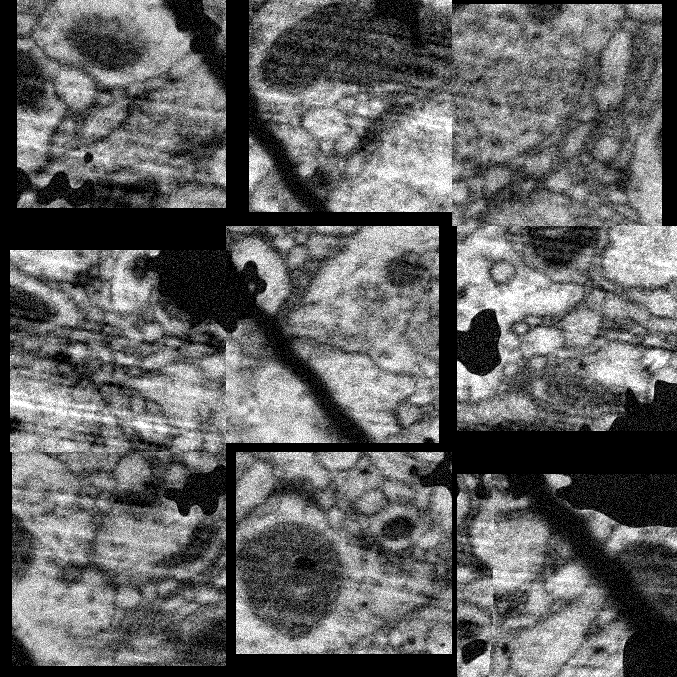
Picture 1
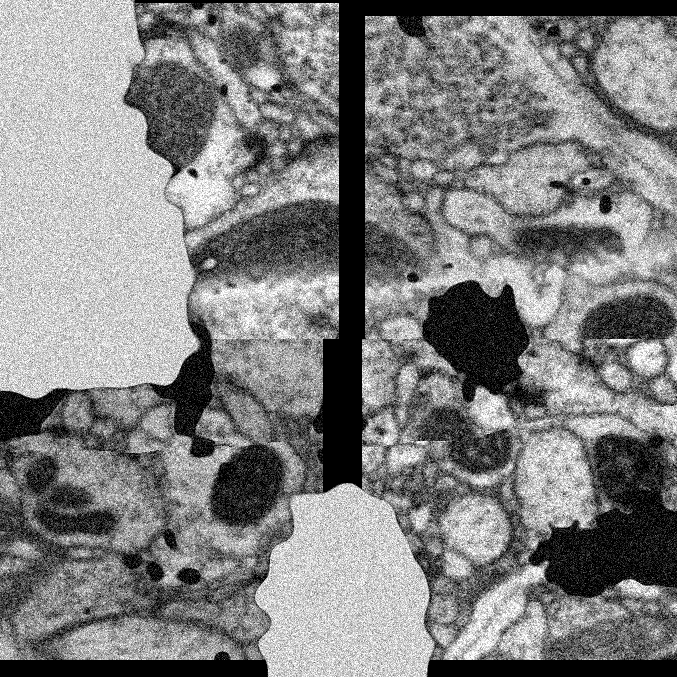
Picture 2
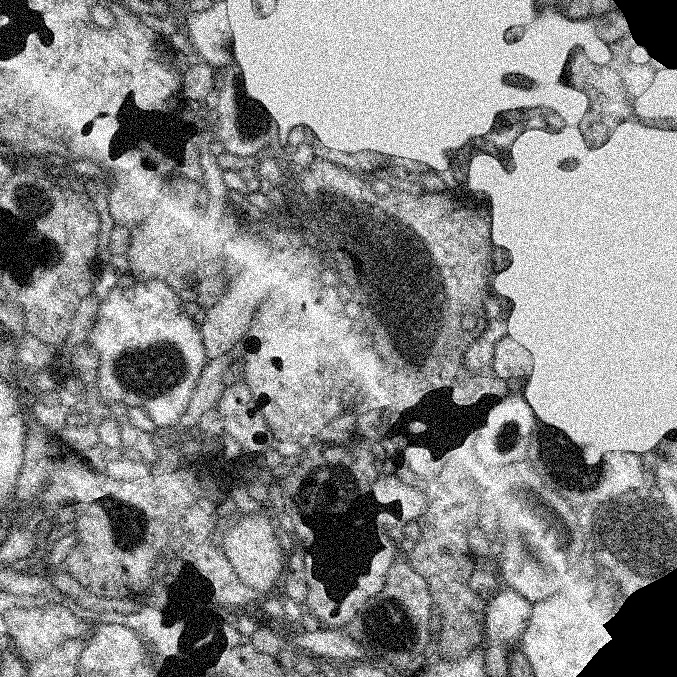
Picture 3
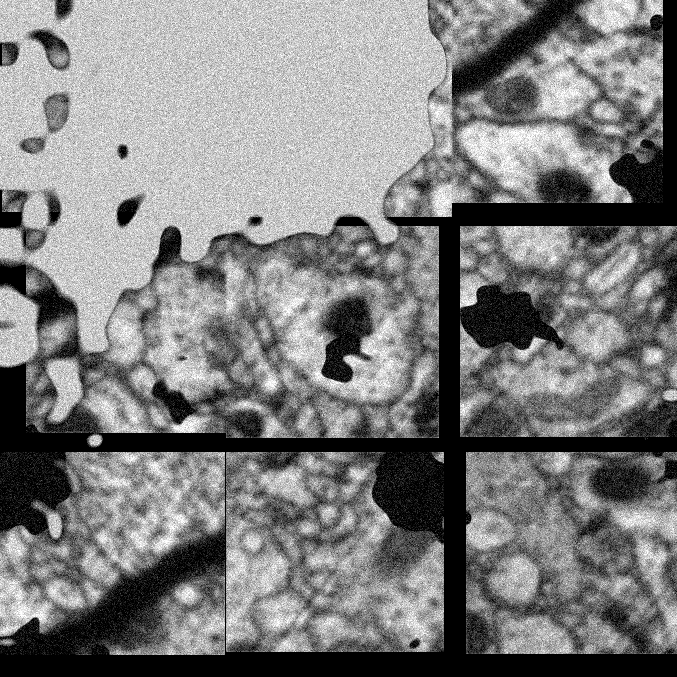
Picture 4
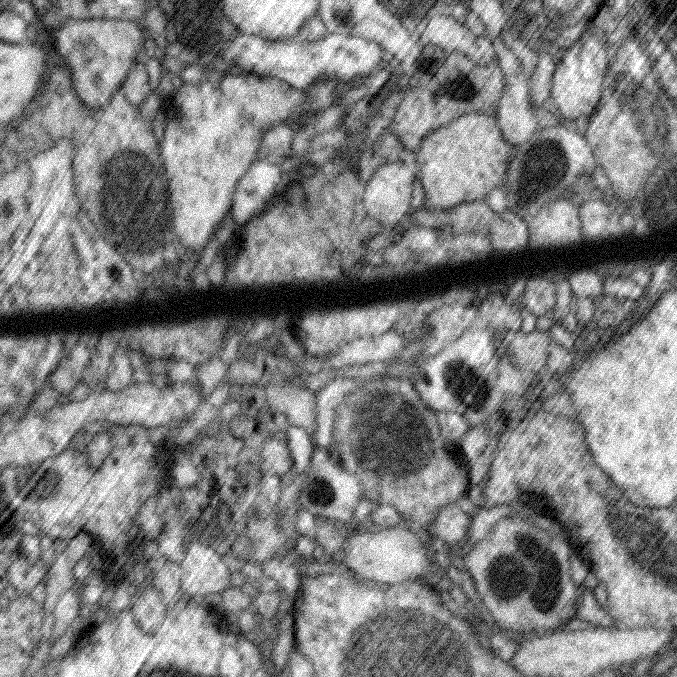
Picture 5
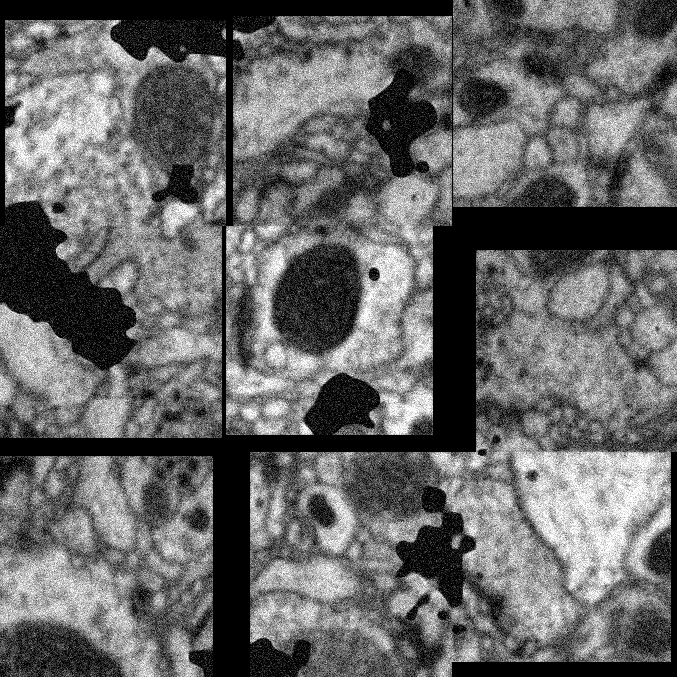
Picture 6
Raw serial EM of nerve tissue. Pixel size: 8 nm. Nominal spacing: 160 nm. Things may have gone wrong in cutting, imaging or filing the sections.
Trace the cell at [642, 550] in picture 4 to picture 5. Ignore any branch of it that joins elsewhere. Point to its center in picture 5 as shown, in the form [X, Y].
[337, 57]

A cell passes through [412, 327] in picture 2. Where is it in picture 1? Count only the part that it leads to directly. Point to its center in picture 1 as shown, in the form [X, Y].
[329, 123]

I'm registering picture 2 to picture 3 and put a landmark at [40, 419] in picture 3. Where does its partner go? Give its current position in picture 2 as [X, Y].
[228, 591]

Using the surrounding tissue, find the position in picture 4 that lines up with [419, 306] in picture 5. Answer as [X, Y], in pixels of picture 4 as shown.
[307, 381]

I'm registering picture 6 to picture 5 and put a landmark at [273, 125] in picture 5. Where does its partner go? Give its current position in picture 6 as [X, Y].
[338, 103]

